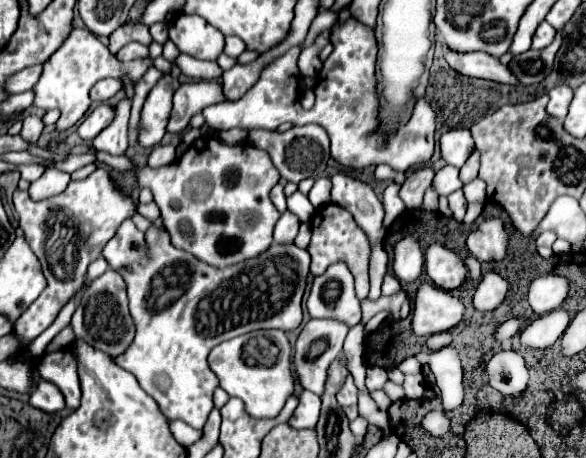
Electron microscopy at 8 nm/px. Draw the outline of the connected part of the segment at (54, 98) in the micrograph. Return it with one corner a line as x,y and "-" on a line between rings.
72,29
72,33
68,35
68,41
64,41
64,45
48,59
48,63
44,63
42,77
34,87
34,93
36,93
34,107
44,111
60,109
62,115
56,123
56,129
66,131
68,127
78,123
78,119
88,111
88,89
96,81
106,77
124,79
128,75
134,83
138,83
152,65
154,65
152,57
120,61
108,51
108,47
94,33
90,33
88,29

